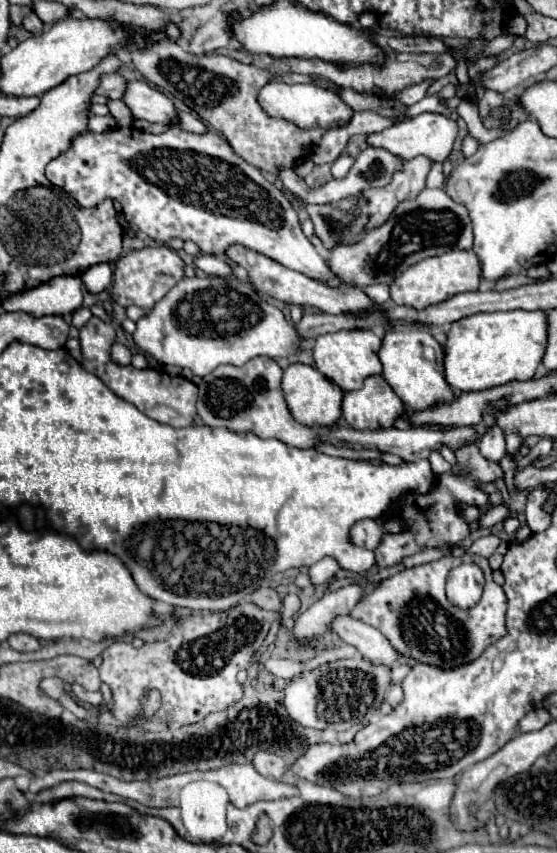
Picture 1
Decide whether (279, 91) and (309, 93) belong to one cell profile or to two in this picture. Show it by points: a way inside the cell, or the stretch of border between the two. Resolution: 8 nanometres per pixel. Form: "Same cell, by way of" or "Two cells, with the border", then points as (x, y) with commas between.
Same cell, by way of (294, 101)

